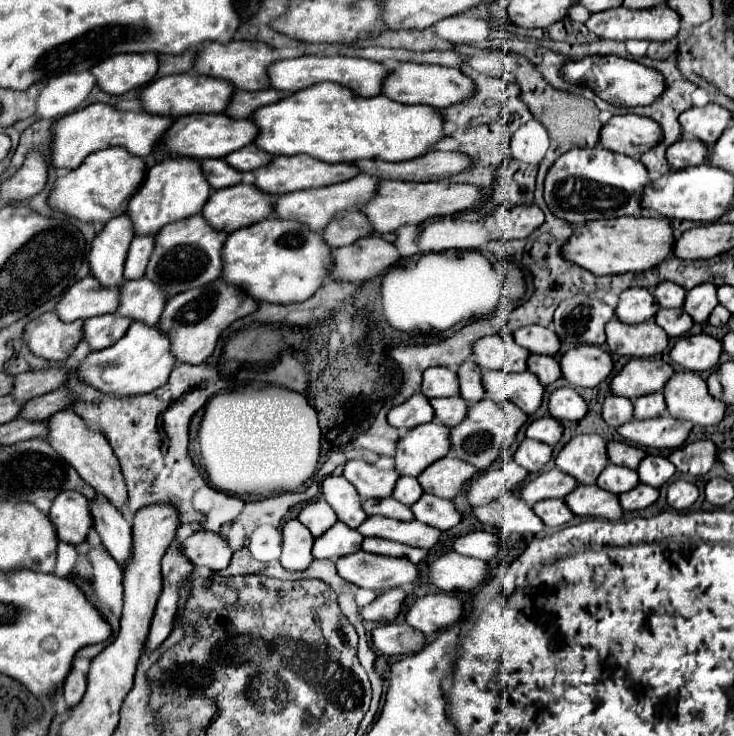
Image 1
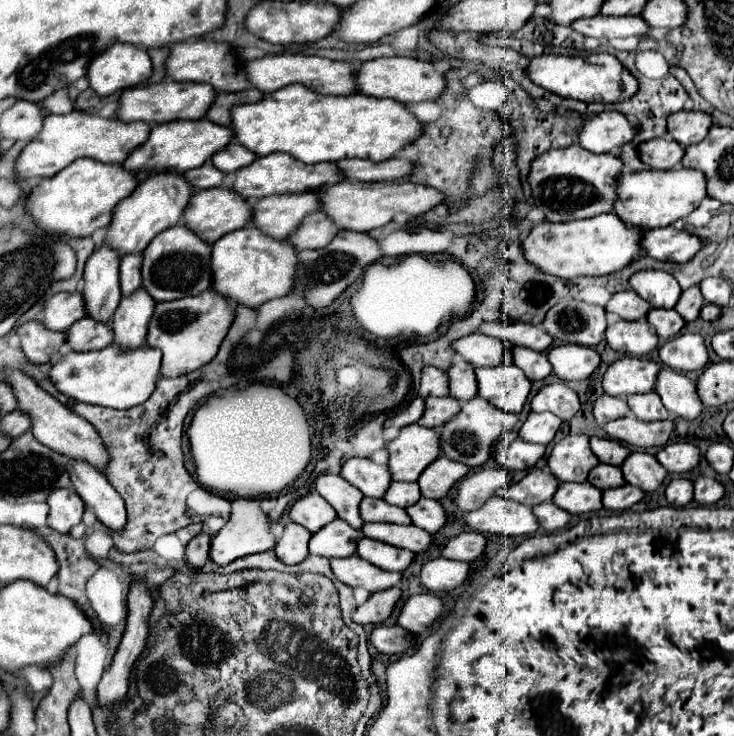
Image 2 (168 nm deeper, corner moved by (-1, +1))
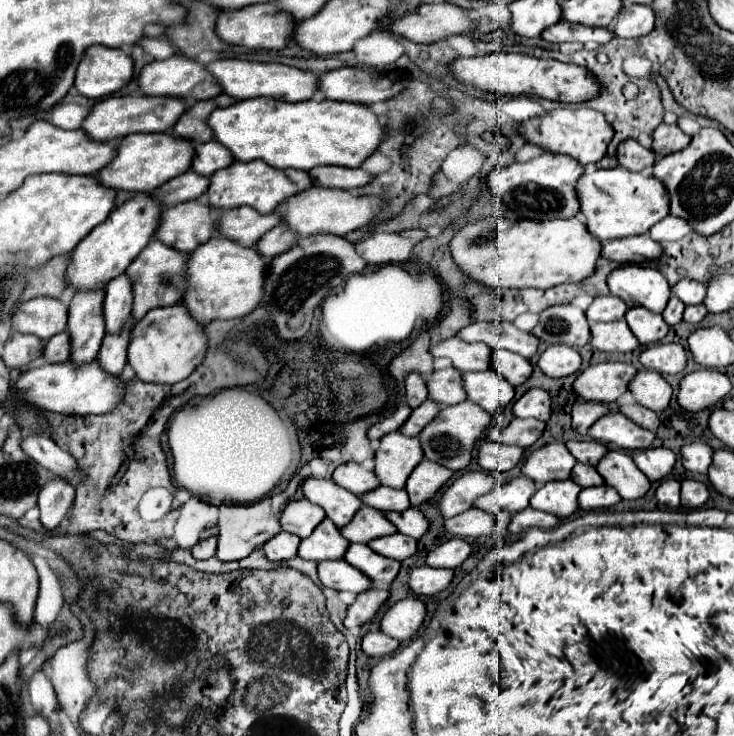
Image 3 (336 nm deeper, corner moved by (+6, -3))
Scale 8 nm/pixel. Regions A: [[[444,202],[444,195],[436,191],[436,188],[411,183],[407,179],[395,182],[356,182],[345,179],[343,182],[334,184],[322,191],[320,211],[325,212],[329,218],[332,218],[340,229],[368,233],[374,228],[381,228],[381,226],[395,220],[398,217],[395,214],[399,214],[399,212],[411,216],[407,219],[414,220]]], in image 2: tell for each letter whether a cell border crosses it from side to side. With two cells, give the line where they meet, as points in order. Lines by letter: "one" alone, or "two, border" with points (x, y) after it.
A: one

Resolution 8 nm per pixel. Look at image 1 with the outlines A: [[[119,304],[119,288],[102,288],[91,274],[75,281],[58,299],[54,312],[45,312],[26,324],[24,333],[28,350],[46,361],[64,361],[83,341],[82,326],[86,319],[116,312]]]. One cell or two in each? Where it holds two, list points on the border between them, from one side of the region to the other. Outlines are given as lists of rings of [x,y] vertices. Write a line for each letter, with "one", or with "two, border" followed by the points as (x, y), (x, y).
A: two, border (54, 311), (60, 320), (67, 323), (79, 319), (82, 322)

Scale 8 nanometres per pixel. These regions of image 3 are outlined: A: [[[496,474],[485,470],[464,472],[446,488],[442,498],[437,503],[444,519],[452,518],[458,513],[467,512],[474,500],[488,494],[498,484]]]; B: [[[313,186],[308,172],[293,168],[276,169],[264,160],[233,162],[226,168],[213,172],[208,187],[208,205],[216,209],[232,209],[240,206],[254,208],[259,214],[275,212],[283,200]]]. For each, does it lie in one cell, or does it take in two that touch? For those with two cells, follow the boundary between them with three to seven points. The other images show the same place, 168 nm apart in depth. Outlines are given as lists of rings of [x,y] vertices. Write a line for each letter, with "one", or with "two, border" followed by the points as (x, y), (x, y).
A: one
B: one

